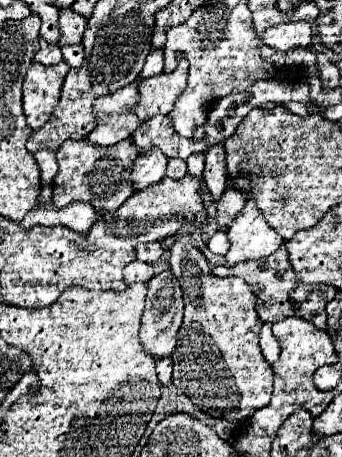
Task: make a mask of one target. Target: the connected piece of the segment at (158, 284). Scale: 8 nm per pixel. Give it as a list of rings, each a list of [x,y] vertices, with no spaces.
[[[170,270],[154,276],[148,284],[148,296],[146,296],[146,308],[142,314],[142,326],[140,326],[140,342],[146,354],[150,354],[154,360],[172,356],[176,346],[176,334],[182,324],[182,296],[180,296],[180,284],[174,280],[174,274]]]

